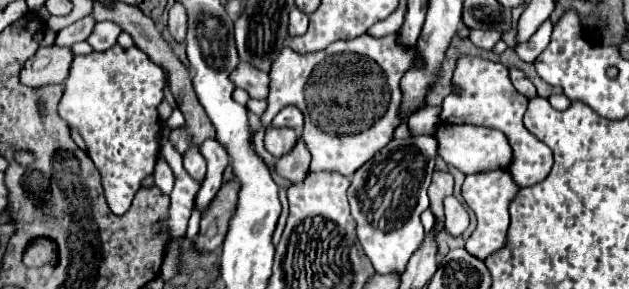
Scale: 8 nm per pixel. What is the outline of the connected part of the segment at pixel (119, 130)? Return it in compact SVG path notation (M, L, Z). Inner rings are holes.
M120 45L110 47L108 51L92 51L90 55L76 55L70 67L70 75L64 83L64 95L58 105L58 115L72 127L76 129L88 149L88 157L94 161L96 169L102 175L102 187L104 187L104 197L112 213L122 215L130 203L134 193L140 189L142 181L152 175L154 163L156 163L156 153L158 153L158 143L156 143L156 133L158 133L158 105L164 99L164 73L162 69L150 61L148 55L144 55L136 45L130 49L122 49Z

